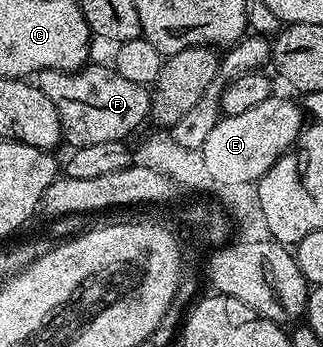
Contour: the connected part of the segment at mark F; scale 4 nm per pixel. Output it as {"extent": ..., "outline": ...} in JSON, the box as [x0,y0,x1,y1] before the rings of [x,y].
{"extent":[34,65,151,148],"outline":[[[84,65],[78,71],[40,71],[34,76],[36,87],[53,101],[61,121],[63,139],[68,148],[101,145],[105,141],[126,140],[151,114],[151,91],[137,81],[121,77],[110,66]]]}

